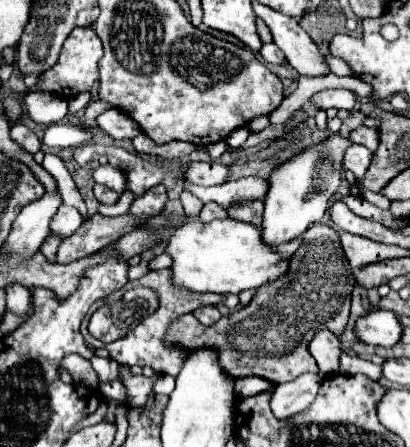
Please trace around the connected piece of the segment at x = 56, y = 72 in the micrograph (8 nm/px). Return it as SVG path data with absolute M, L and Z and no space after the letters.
M91 26L87 28L75 28L69 36L67 36L67 42L63 44L63 50L61 50L61 56L57 60L55 66L51 66L51 70L47 70L43 76L41 76L41 82L39 86L35 86L33 90L43 90L43 92L51 92L59 98L73 98L75 94L79 92L87 92L91 90L91 86L97 82L99 78L99 70L97 70L97 62L99 58L103 56L103 46L95 34L95 30Z

